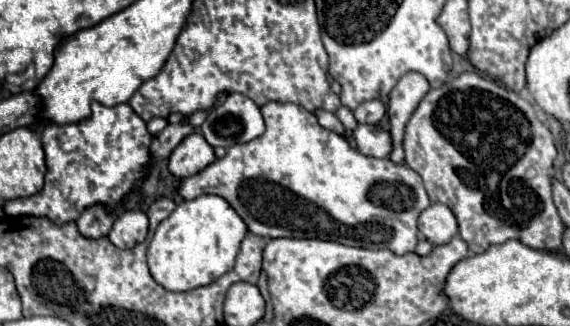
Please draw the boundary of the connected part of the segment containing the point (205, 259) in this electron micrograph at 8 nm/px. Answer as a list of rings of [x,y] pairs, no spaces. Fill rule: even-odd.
[[[200,195],[192,201],[182,201],[172,215],[158,225],[150,241],[150,273],[154,281],[168,291],[190,291],[210,285],[234,267],[246,231],[240,215],[218,195]]]

